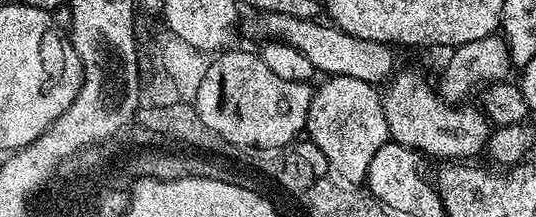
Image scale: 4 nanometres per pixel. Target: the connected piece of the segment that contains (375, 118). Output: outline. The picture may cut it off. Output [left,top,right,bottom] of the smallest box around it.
[305,76,390,187]

